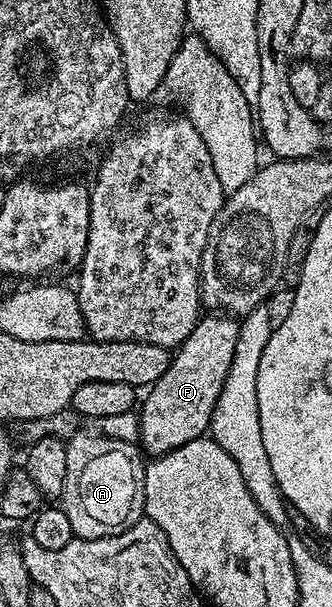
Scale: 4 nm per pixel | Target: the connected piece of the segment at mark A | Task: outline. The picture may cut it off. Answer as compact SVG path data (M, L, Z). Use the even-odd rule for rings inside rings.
M94 430L78 431L66 440L65 485L61 496L65 517L69 517L76 539L100 539L125 533L125 529L145 515L144 456L134 443L117 441Z

